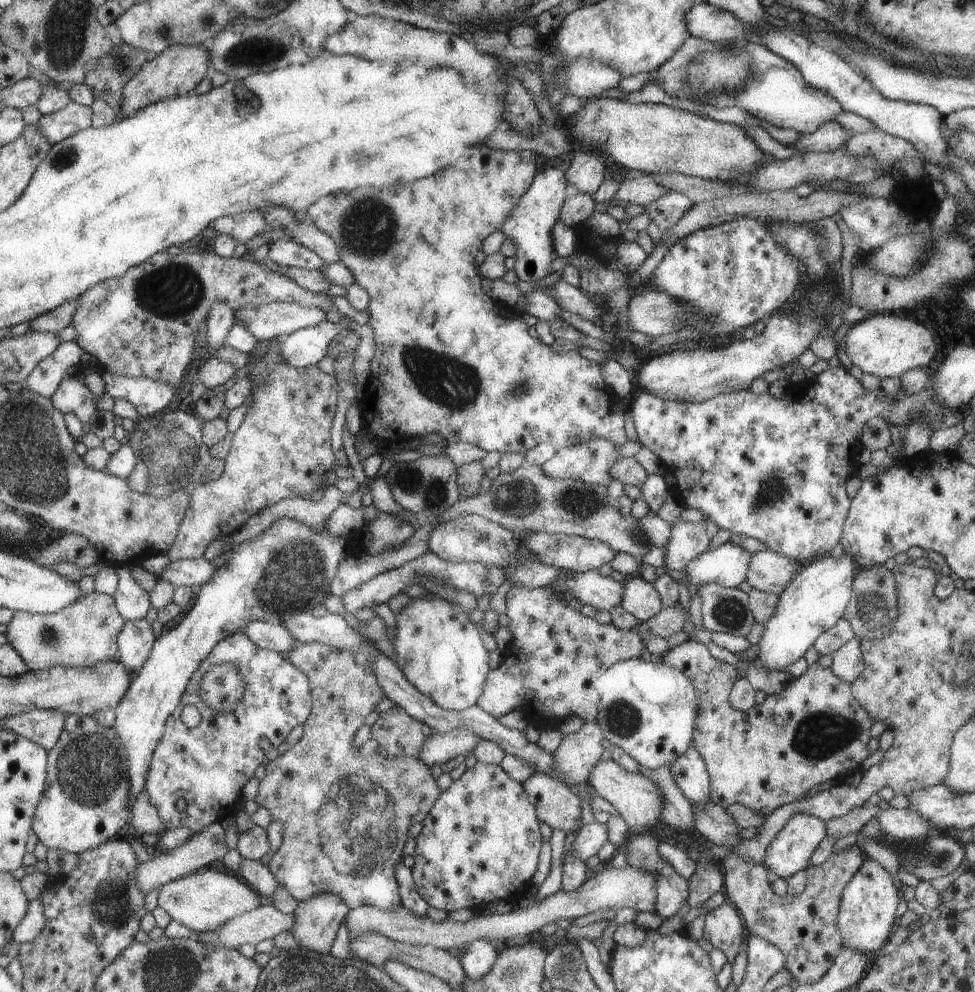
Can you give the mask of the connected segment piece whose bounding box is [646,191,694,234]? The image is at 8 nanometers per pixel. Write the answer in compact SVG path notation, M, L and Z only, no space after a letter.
M670 191L646 206L646 212L664 234L693 204L685 194Z

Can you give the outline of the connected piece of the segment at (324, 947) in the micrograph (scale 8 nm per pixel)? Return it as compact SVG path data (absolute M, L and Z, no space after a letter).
M330 891L300 901L293 912L295 914L295 923L290 930L298 941L298 947L325 955L330 954L331 946L335 942L335 936L339 932L339 926L350 910L351 908L342 900L340 895Z

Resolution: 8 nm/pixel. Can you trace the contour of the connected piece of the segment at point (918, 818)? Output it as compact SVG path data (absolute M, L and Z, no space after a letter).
M916 809L880 810L874 816L880 822L882 834L892 836L896 840L920 838L933 832L931 822L925 819Z

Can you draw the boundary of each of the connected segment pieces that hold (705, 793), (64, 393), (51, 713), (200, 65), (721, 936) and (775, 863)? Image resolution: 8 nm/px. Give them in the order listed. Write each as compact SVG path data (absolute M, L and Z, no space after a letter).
M694 745L669 765L669 768L684 796L693 803L694 808L701 809L710 804L711 780L704 757Z
M70 375L53 396L55 405L65 414L74 412L83 424L90 424L97 411L98 396L80 375Z
M36 709L2 721L3 728L28 737L51 751L60 742L68 715L54 709Z
M172 45L141 69L124 85L123 106L118 121L134 116L139 110L162 99L190 94L206 76L210 76L210 52L205 45Z
M727 900L705 914L703 938L712 942L714 948L721 950L731 964L745 936L743 918L739 910Z
M808 813L793 814L765 850L764 864L787 879L811 864L811 856L827 836L823 820Z

